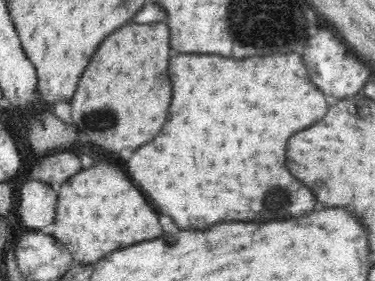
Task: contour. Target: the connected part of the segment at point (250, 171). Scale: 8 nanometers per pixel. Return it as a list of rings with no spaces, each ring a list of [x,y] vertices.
[[[287,53],[287,55],[269,55],[269,57],[247,57],[247,59],[225,59],[221,55],[177,55],[169,61],[169,77],[173,83],[173,101],[169,109],[169,121],[161,129],[161,135],[157,135],[151,143],[139,147],[132,153],[127,163],[129,179],[145,191],[145,195],[151,199],[151,203],[157,207],[159,213],[173,217],[179,230],[205,229],[213,225],[215,221],[273,221],[273,219],[297,219],[297,215],[309,215],[315,207],[313,193],[299,183],[285,167],[285,153],[287,153],[287,139],[295,135],[297,131],[311,127],[317,123],[317,119],[323,119],[329,105],[325,101],[325,95],[321,89],[317,89],[309,77],[307,69],[303,65],[301,55]]]

